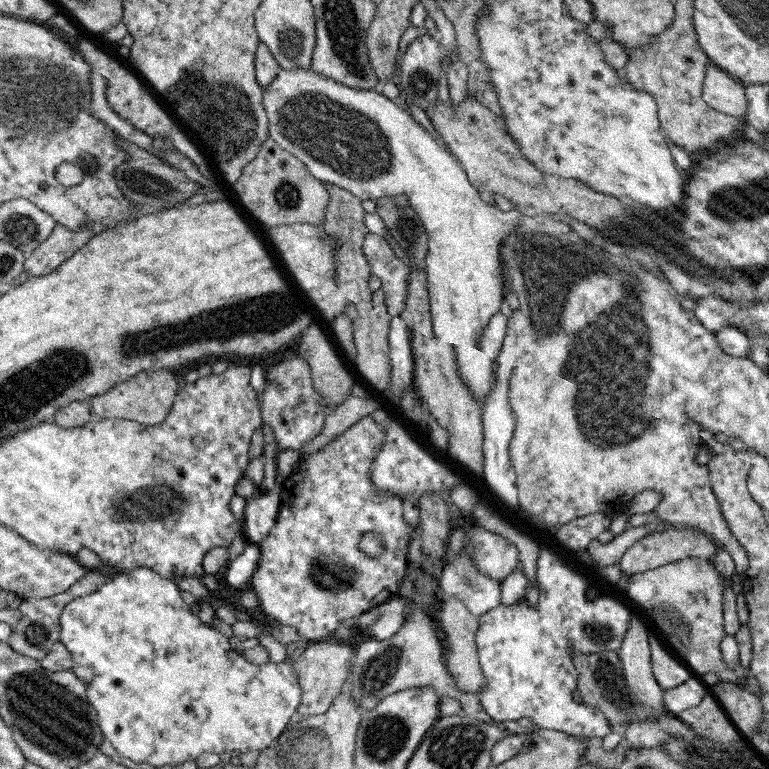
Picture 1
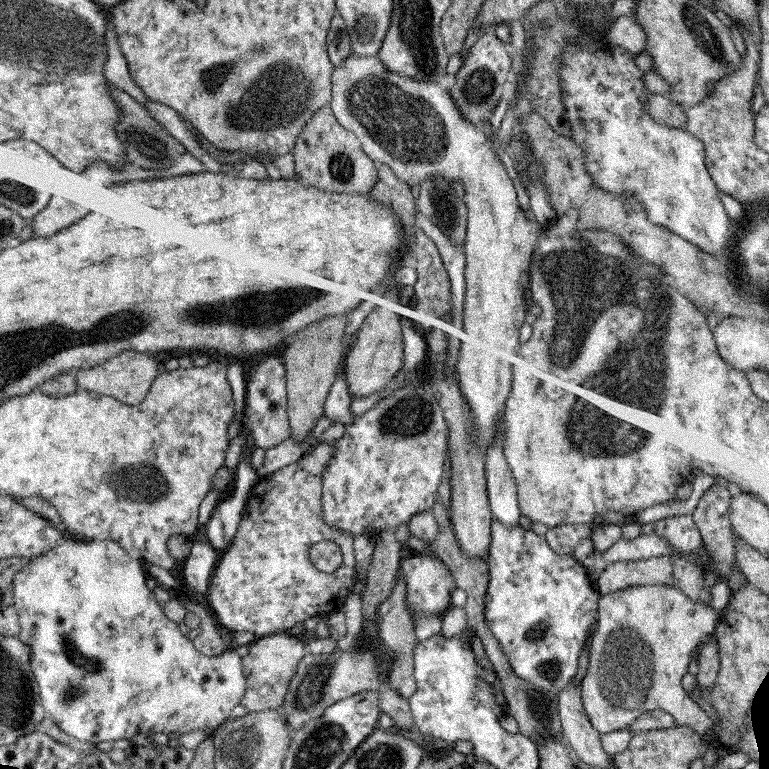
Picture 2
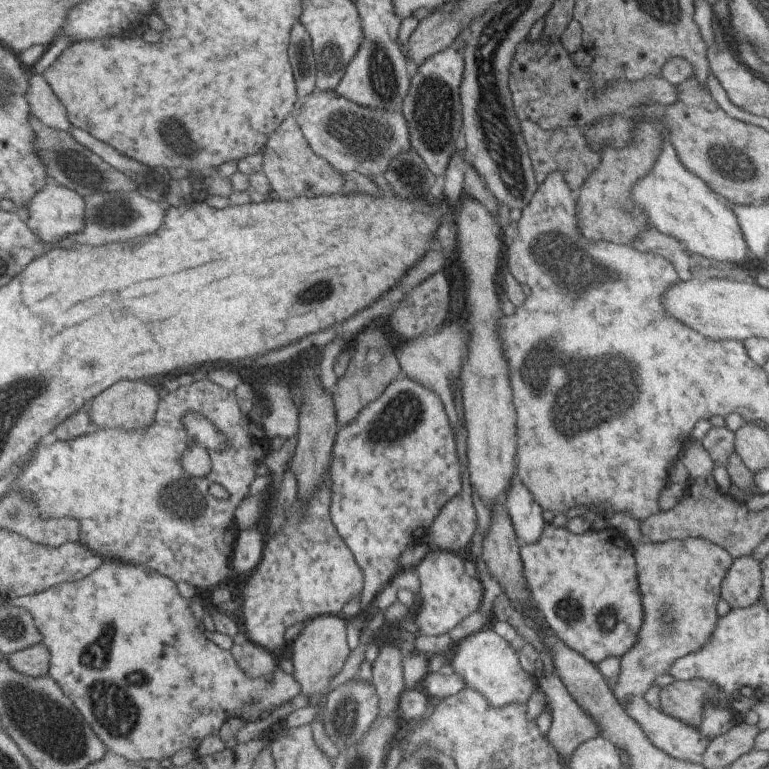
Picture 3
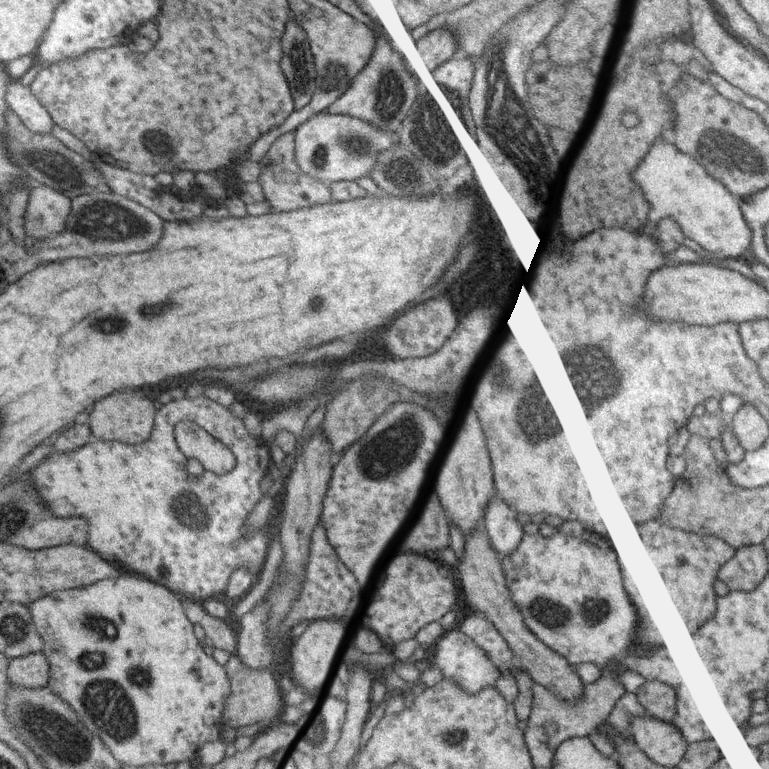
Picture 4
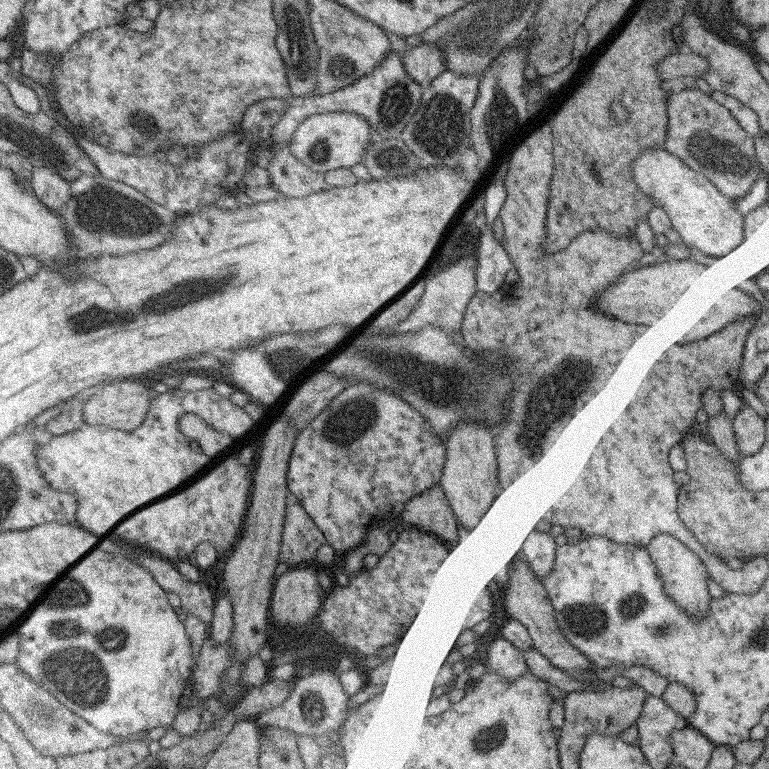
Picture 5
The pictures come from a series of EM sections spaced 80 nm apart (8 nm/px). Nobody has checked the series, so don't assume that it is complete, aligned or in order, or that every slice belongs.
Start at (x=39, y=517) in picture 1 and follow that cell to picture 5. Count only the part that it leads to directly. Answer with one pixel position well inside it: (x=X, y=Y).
(x=146, y=490)

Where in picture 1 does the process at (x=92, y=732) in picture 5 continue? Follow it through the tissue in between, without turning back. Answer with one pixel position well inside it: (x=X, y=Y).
(x=51, y=721)

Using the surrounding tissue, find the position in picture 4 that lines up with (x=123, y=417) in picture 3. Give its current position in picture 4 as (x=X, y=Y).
(x=120, y=427)

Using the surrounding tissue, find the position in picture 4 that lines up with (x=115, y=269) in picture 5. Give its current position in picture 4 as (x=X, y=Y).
(x=109, y=274)

